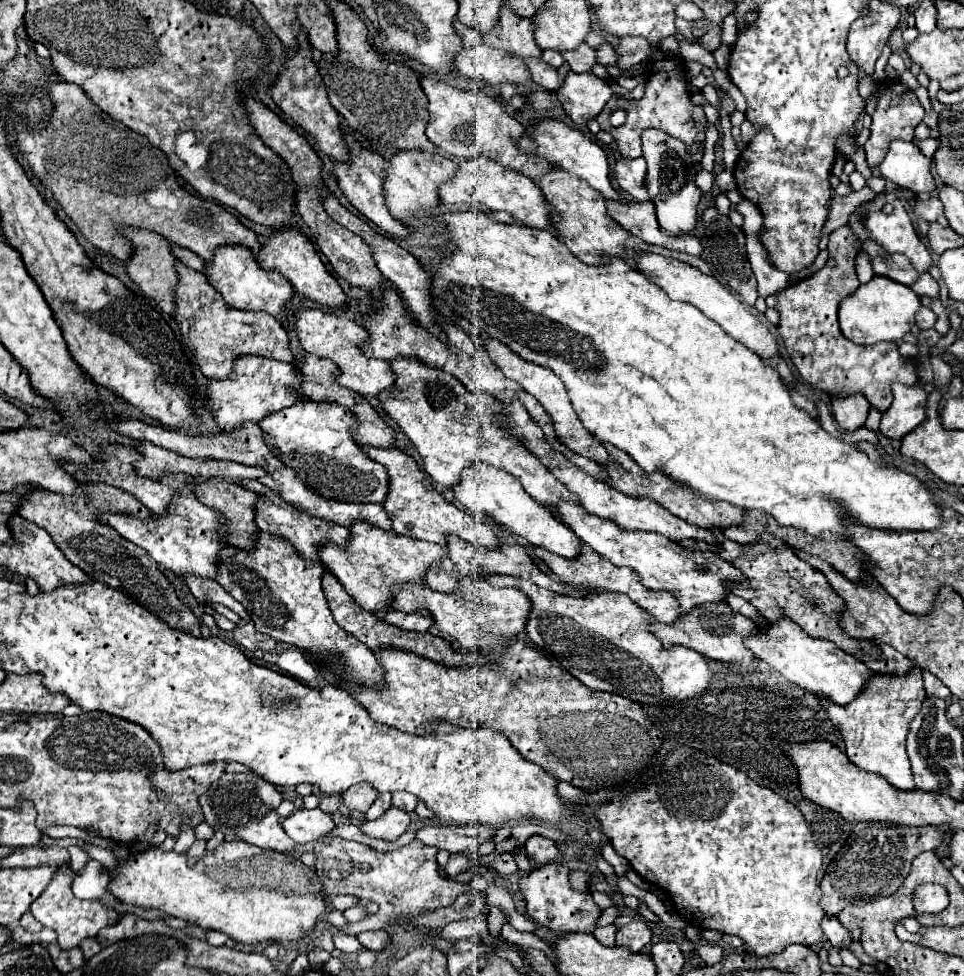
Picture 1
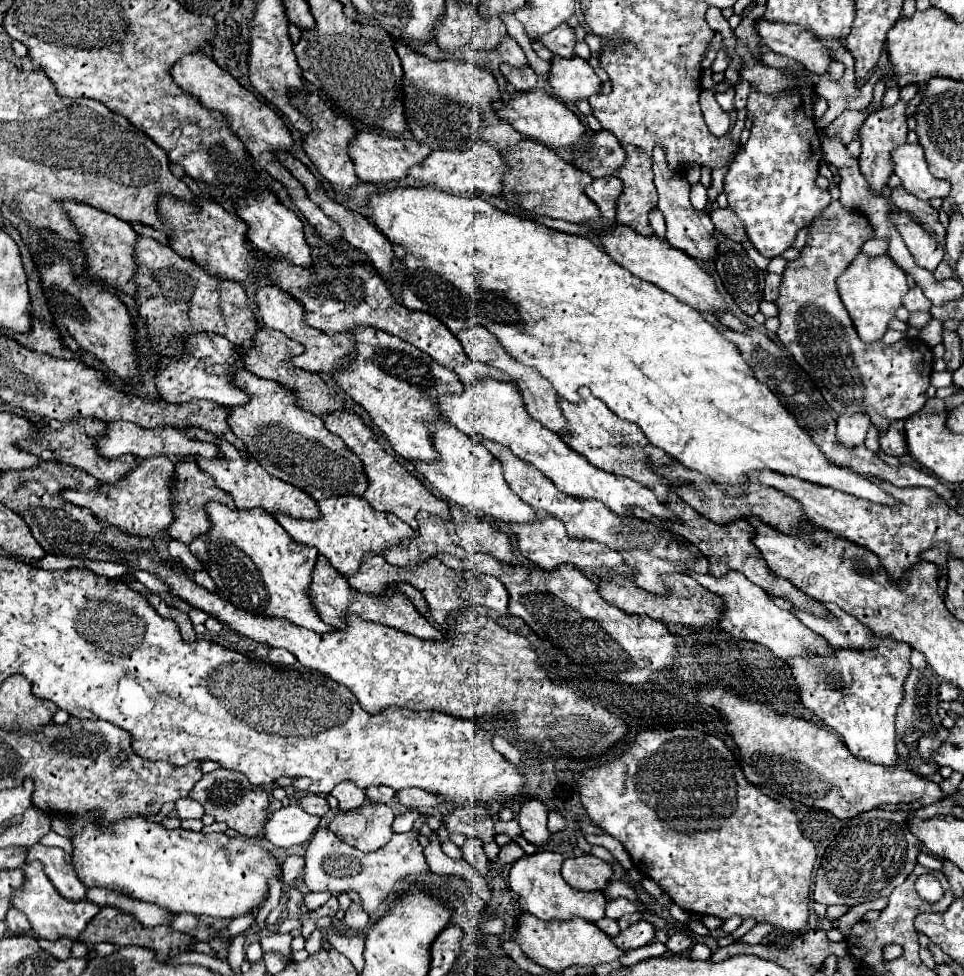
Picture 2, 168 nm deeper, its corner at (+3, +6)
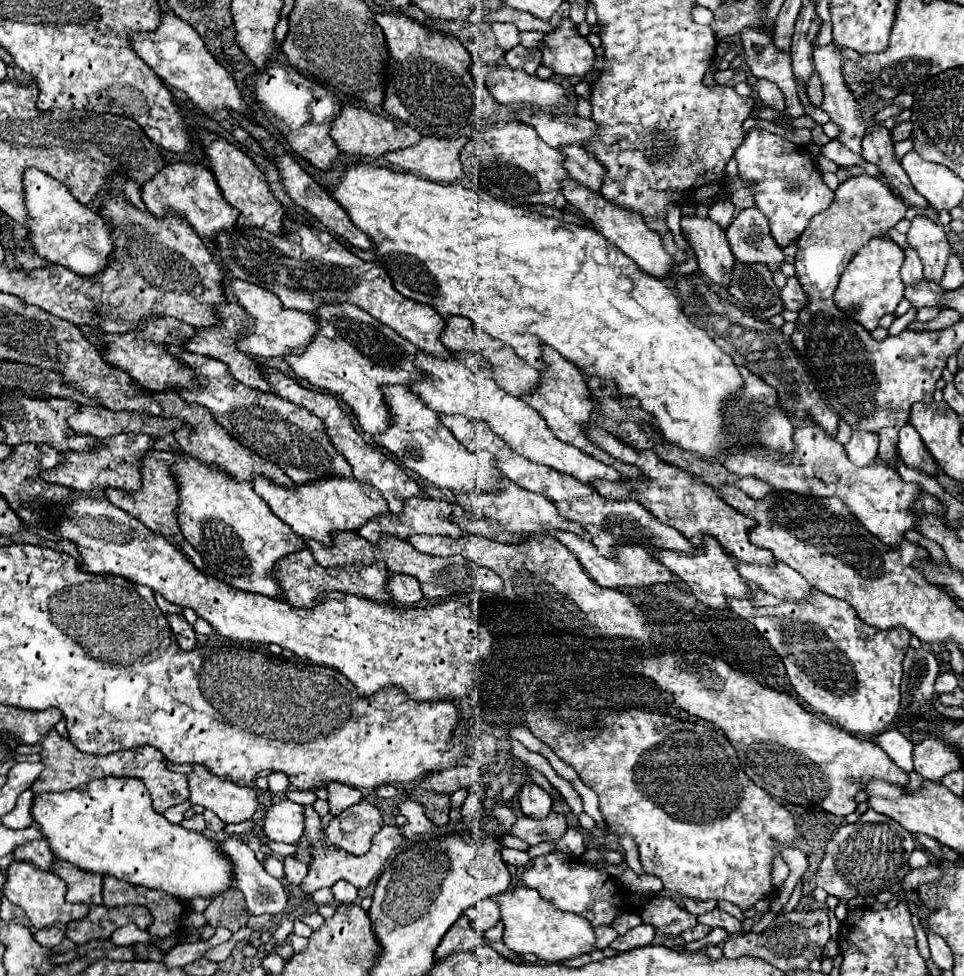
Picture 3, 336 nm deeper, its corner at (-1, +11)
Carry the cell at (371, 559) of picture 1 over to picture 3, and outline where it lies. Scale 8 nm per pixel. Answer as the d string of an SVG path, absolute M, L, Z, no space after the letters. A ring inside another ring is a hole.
M255 476L255 492L261 496L273 514L277 514L285 524L289 524L297 534L303 538L313 538L321 544L331 544L335 532L355 532L369 520L375 520L379 516L389 514L387 500L375 492L369 484L357 482L355 478L329 478L329 480L317 480L311 484L295 486L295 490L271 484L263 476Z

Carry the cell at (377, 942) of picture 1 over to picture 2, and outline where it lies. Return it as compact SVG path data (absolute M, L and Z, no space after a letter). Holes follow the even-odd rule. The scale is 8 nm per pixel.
M351 903L349 909L345 911L345 919L343 923L347 925L347 929L351 931L365 931L367 933L367 927L369 927L369 915L363 911L363 907L359 903Z

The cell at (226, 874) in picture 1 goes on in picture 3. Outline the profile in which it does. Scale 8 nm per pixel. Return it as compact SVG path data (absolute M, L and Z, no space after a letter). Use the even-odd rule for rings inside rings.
M103 778L93 780L83 788L69 792L45 792L35 796L33 818L47 838L51 850L59 860L67 860L91 874L115 876L133 886L163 890L183 902L193 898L217 898L235 888L233 862L229 862L221 844L201 832L185 830L181 824L171 824L165 816L153 810L151 794L137 778Z

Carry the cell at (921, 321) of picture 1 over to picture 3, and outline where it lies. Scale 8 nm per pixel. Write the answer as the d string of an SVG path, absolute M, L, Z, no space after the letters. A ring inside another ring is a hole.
M911 246L905 248L905 262L901 268L901 280L905 286L915 286L923 280L923 264Z

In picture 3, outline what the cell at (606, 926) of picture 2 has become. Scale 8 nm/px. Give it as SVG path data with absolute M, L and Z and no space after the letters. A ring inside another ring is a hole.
M603 924L603 926L597 926L595 928L595 934L597 934L597 944L599 944L599 950L603 950L603 948L607 948L619 934L617 934L617 930L613 928L613 926L607 926L607 924Z

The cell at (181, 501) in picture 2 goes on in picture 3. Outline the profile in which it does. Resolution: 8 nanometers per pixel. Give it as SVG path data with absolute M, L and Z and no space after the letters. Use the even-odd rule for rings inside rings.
M159 450L147 452L143 458L143 464L141 464L141 476L143 476L141 490L135 494L121 492L121 490L105 490L109 502L119 506L121 510L129 512L133 518L139 518L155 534L161 534L161 536L179 534L181 528L179 528L179 520L175 516L175 508L179 506L179 484L175 482L175 474L171 474L175 460L177 460L177 454L173 454L173 452L159 452Z

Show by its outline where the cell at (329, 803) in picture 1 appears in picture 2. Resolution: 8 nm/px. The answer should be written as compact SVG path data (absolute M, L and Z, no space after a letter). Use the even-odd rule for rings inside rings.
M303 795L299 799L299 805L311 813L311 815L317 815L317 817L323 817L327 811L329 811L329 805L325 801L325 797L319 797L319 795Z

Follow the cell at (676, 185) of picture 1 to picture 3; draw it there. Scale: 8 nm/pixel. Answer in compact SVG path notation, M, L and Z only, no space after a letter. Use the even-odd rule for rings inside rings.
M681 216L681 228L695 250L699 270L709 276L713 282L727 288L727 280L731 280L731 268L735 256L725 238L725 230L707 218Z

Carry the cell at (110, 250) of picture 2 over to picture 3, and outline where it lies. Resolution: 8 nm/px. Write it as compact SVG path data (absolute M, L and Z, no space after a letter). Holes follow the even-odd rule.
M29 168L23 178L25 186L25 206L29 210L29 236L35 244L39 256L53 264L61 264L75 274L95 276L103 272L111 260L111 250L115 248L111 240L111 226L105 224L99 212L93 212L85 204L79 204L71 192L51 176Z

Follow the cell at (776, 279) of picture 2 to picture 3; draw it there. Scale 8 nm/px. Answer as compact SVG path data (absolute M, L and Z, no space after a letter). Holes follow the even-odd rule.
M795 276L787 278L785 286L781 288L781 300L783 300L785 308L795 310L795 312L799 312L799 310L807 304L807 296L805 296L805 292L801 290L801 286L799 286L799 282L797 282Z

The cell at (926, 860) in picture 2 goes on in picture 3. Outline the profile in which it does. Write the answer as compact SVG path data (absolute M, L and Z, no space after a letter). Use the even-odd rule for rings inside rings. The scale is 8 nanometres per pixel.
M917 848L913 850L913 856L911 856L911 868L921 868L921 866L927 866L929 864L929 854L925 848Z

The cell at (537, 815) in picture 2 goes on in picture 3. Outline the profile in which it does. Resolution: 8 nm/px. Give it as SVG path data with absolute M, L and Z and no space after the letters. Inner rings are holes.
M525 784L519 792L519 804L521 804L521 810L525 816L529 816L533 820L543 820L551 812L553 800L537 784Z

